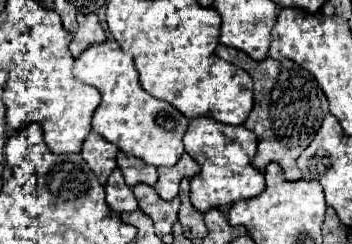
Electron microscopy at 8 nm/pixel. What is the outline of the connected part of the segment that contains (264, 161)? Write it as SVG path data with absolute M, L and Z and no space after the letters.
M218 46L216 54L222 60L244 68L254 80L254 110L244 122L244 126L256 132L260 138L258 154L252 160L254 168L264 170L270 162L276 162L284 170L286 180L302 178L296 166L296 158L314 140L322 120L330 114L326 96L322 88L318 86L316 78L292 60L274 60L268 56L262 62L256 62L244 52L236 48L228 48L228 46Z

